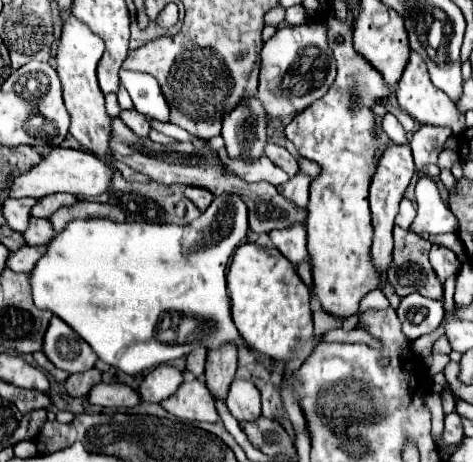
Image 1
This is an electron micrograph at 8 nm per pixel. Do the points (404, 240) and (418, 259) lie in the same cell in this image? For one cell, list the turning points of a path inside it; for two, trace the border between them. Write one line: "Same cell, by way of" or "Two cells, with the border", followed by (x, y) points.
Same cell, by way of (413, 248)

